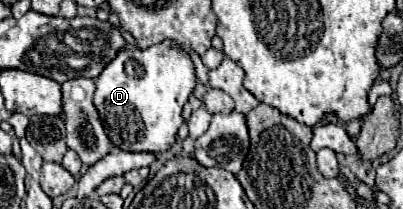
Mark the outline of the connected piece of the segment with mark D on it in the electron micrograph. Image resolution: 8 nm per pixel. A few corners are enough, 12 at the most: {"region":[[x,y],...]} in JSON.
{"region":[[174,40],[122,48],[96,78],[114,146],[168,152],[196,86]]}

